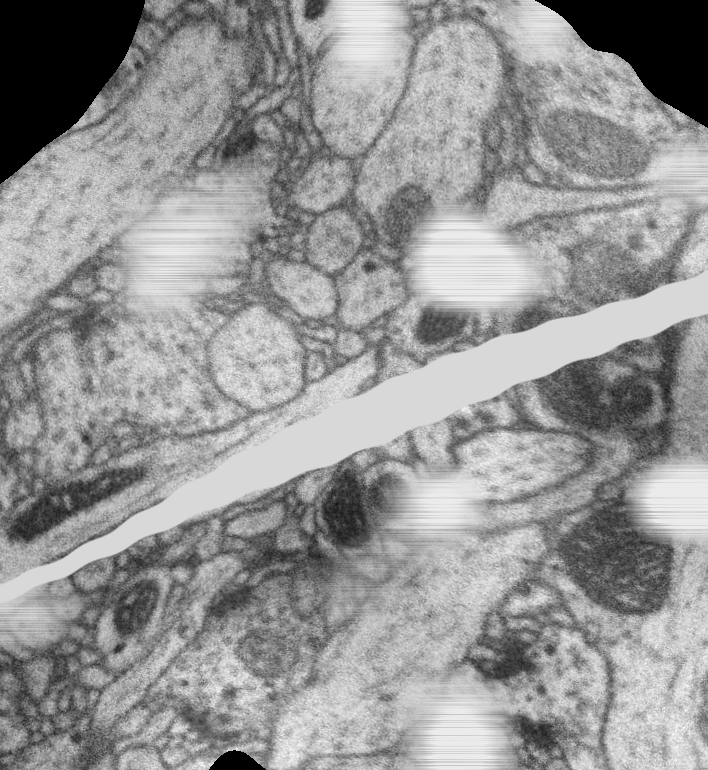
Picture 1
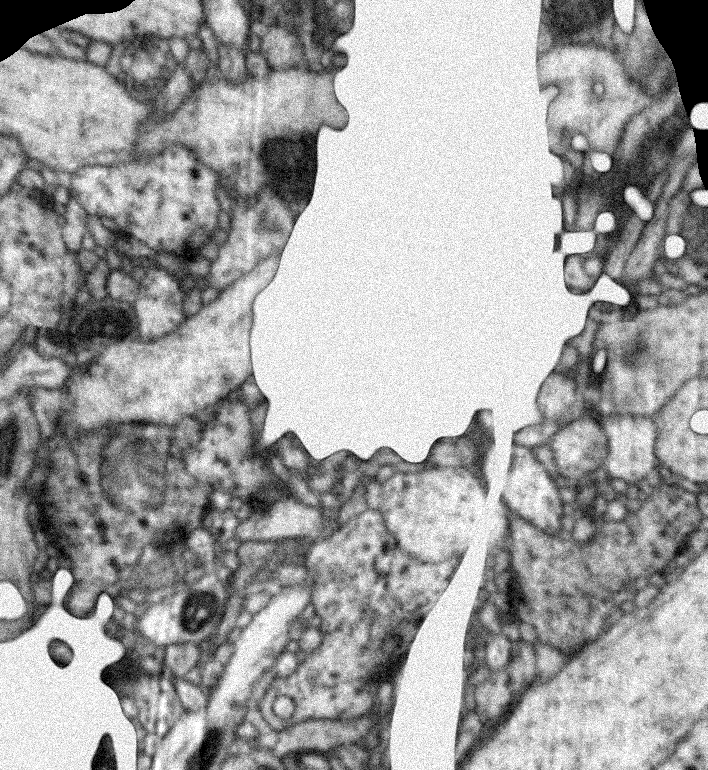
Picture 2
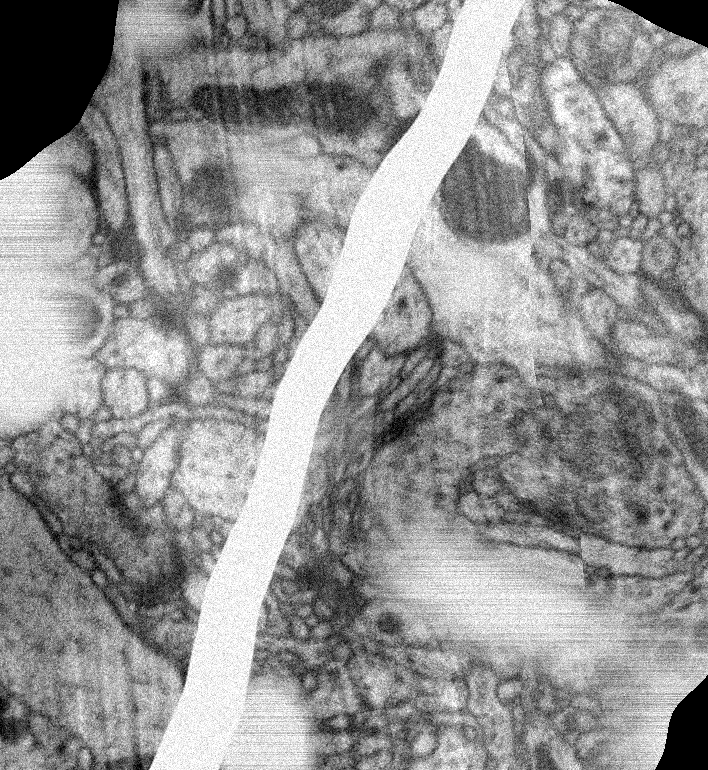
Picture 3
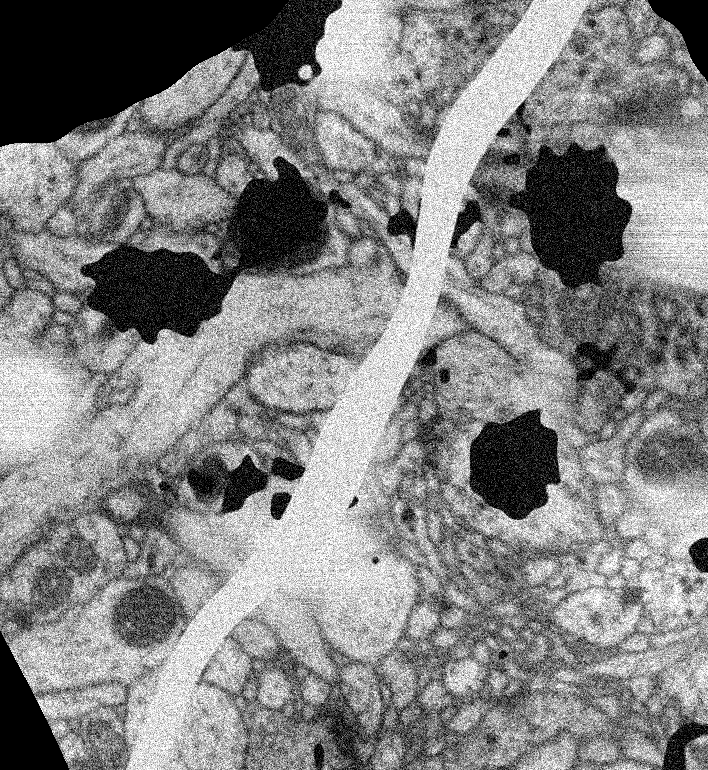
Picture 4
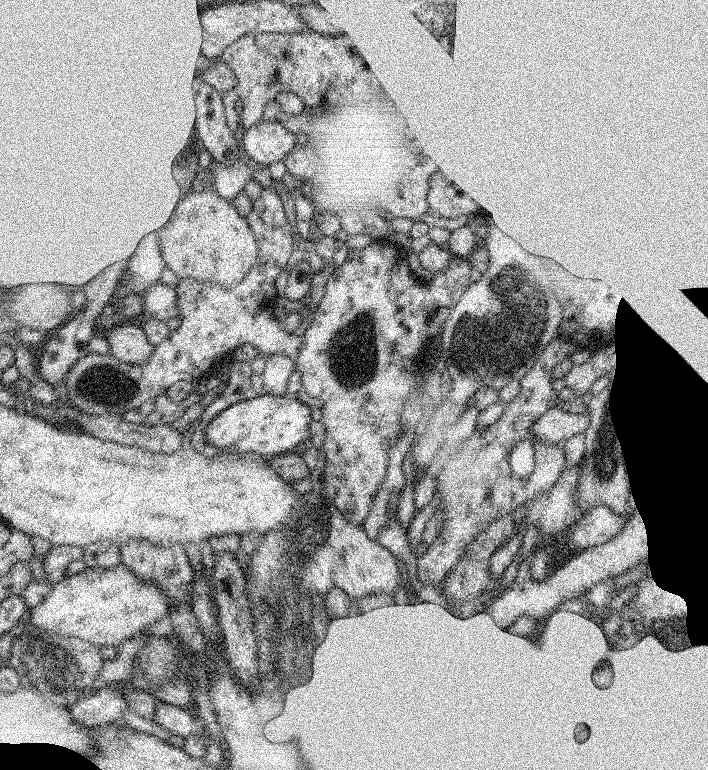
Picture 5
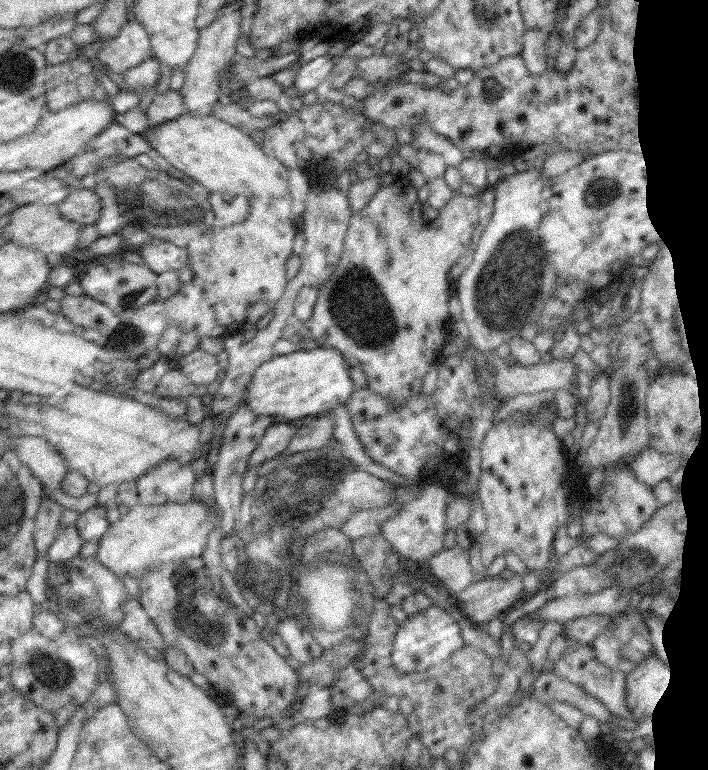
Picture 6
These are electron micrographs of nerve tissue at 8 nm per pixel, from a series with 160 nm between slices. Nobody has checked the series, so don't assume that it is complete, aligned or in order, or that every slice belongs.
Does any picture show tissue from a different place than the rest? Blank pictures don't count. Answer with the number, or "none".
none

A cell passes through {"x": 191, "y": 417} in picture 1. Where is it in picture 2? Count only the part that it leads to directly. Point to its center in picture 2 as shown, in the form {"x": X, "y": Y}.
{"x": 376, "y": 604}

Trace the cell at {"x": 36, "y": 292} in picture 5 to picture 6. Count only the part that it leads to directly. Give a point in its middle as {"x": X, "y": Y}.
{"x": 39, "y": 228}

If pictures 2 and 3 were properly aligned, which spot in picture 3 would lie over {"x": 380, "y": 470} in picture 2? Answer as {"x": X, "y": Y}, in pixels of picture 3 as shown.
{"x": 335, "y": 445}

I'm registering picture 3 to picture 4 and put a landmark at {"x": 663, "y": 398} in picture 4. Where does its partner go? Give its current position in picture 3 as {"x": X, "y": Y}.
{"x": 606, "y": 506}

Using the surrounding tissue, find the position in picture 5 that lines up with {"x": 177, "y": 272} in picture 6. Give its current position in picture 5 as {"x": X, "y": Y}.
{"x": 160, "y": 323}

